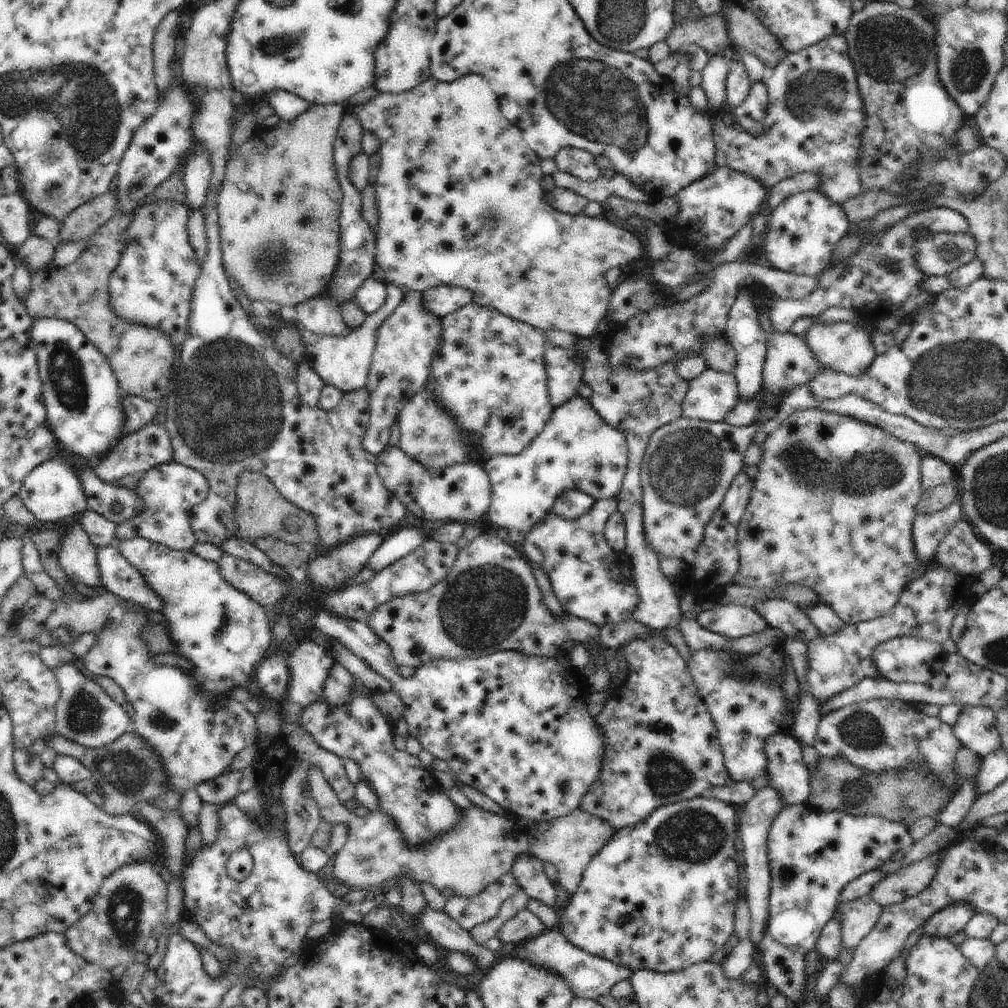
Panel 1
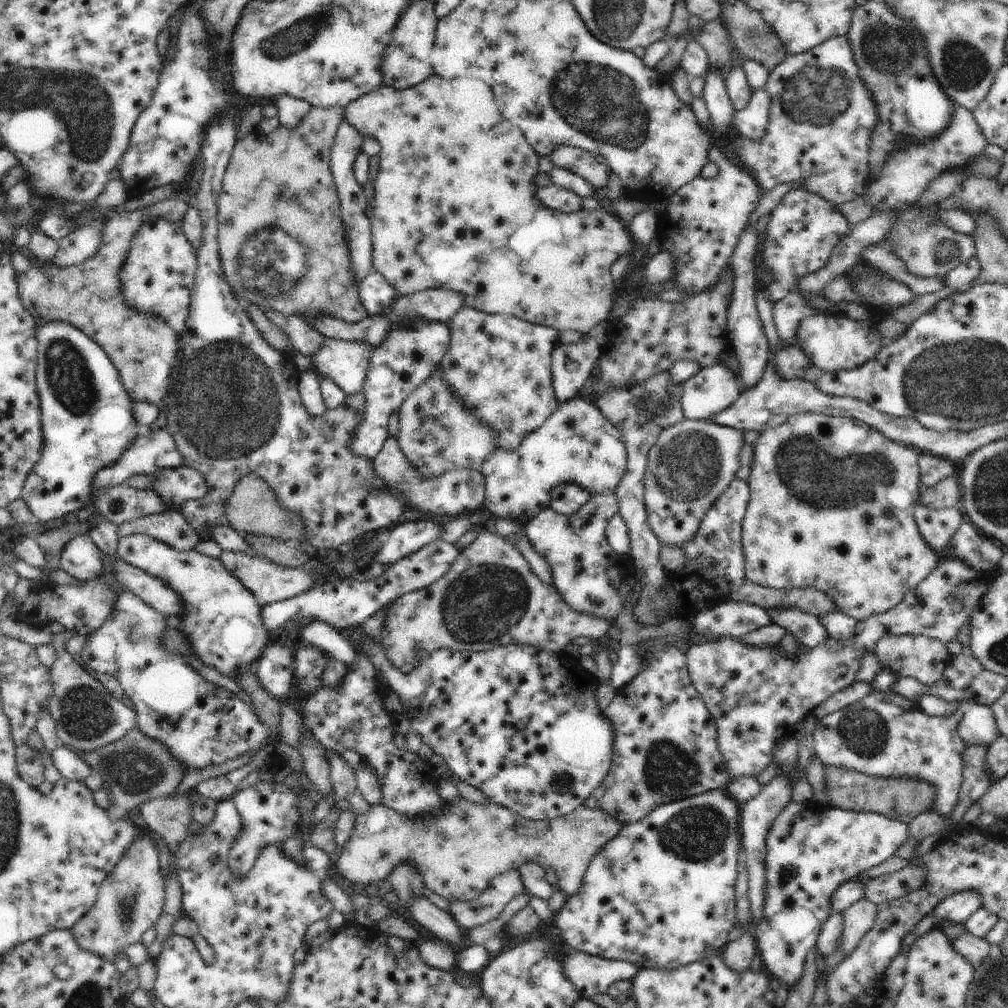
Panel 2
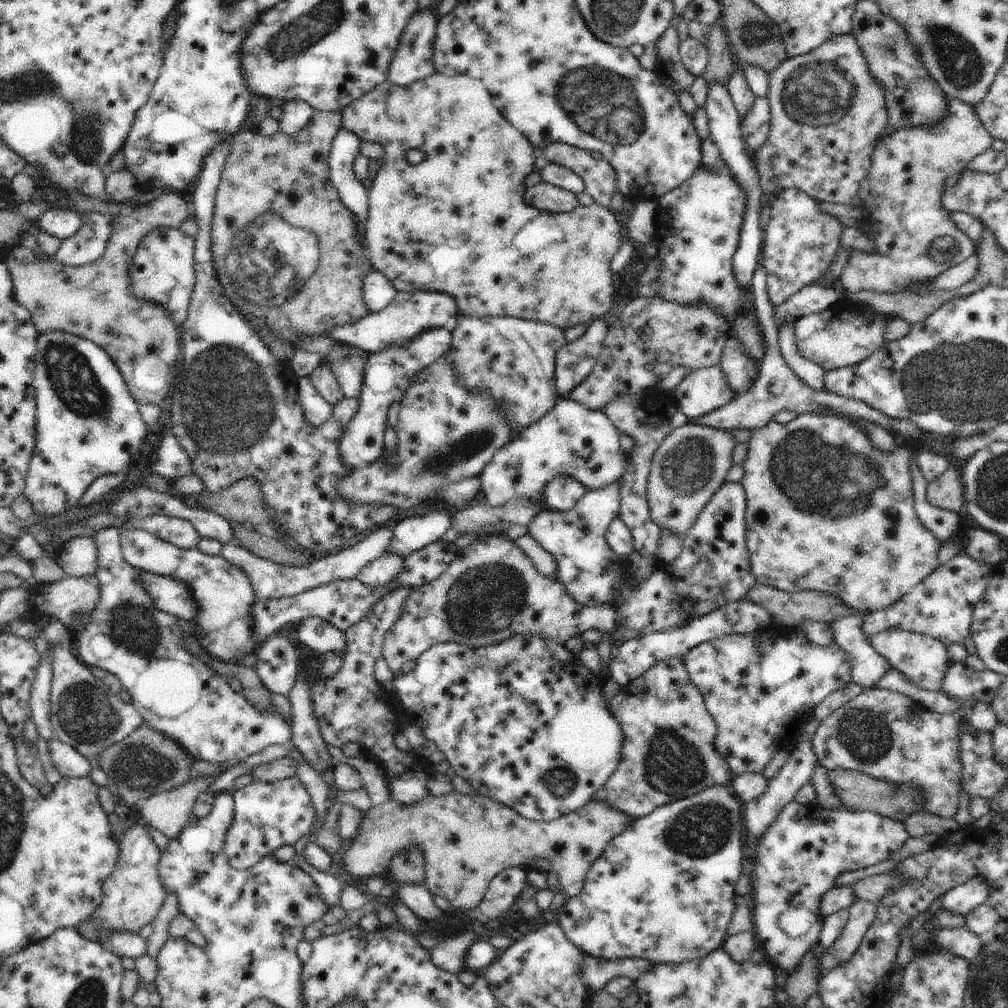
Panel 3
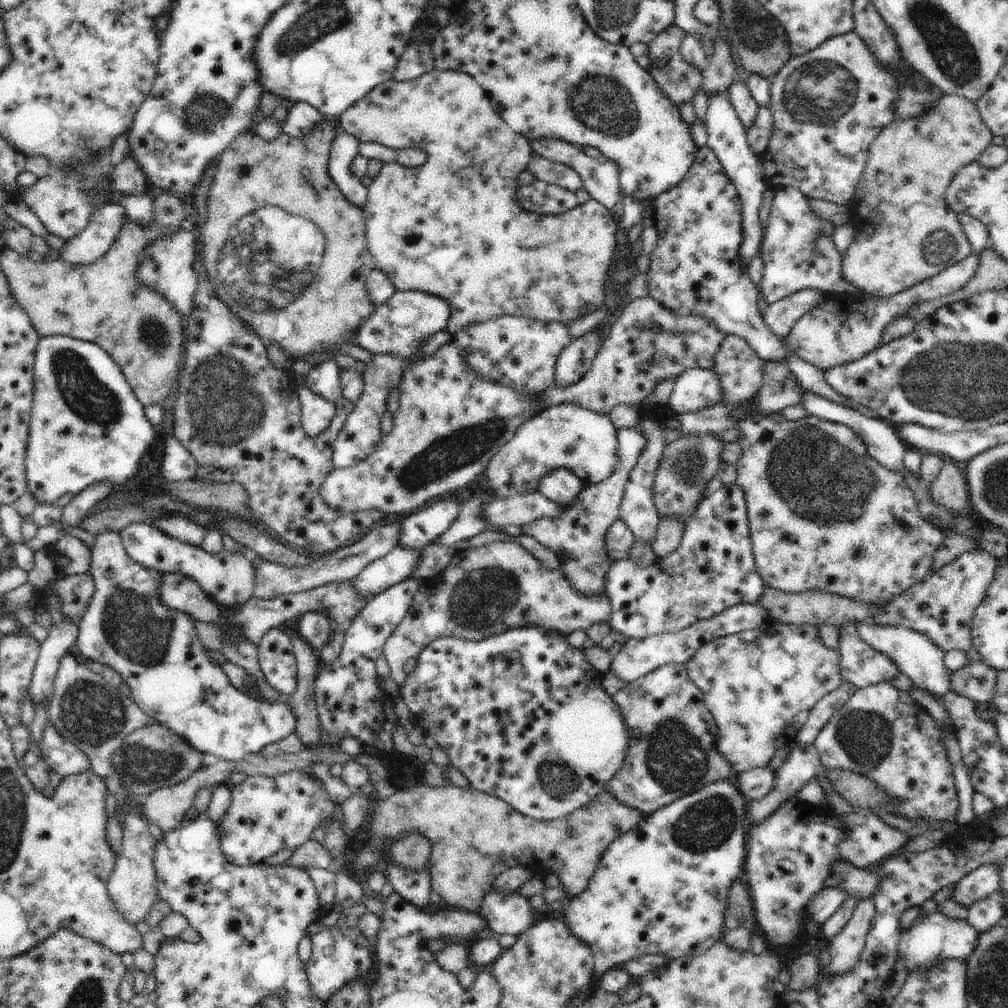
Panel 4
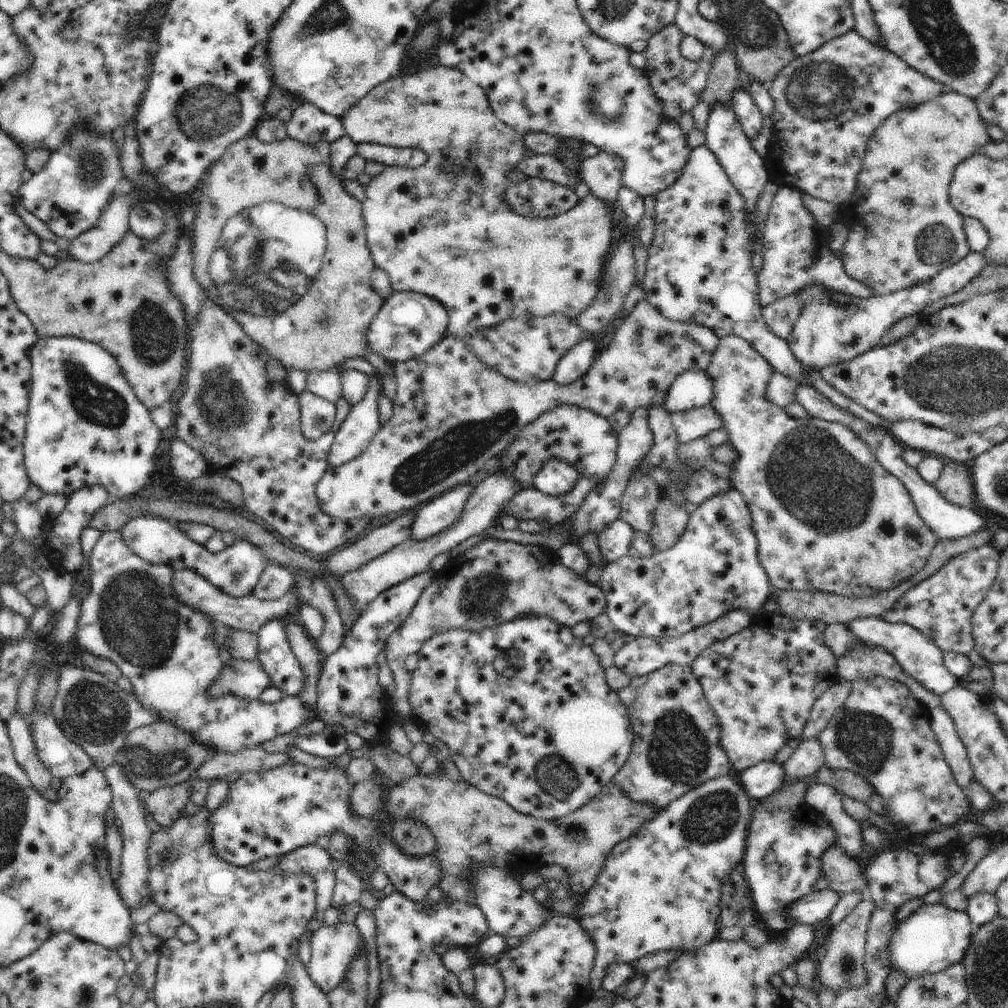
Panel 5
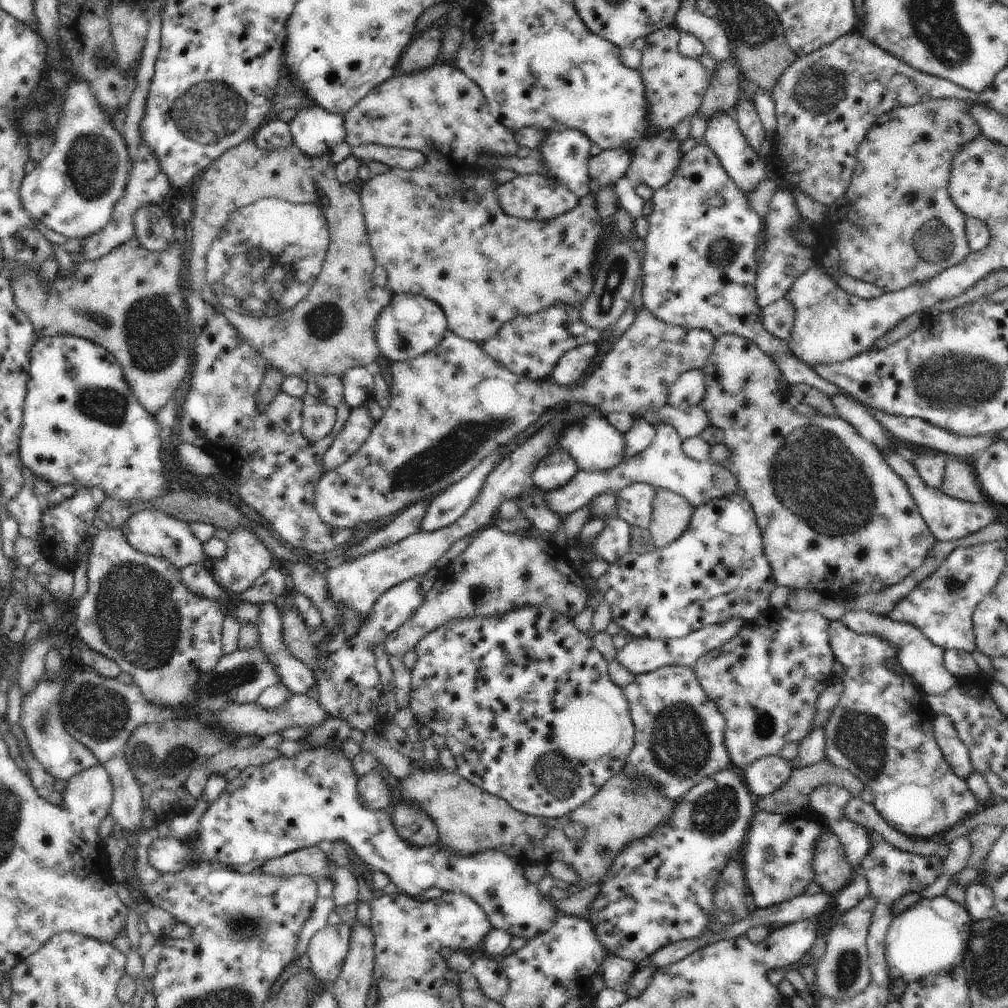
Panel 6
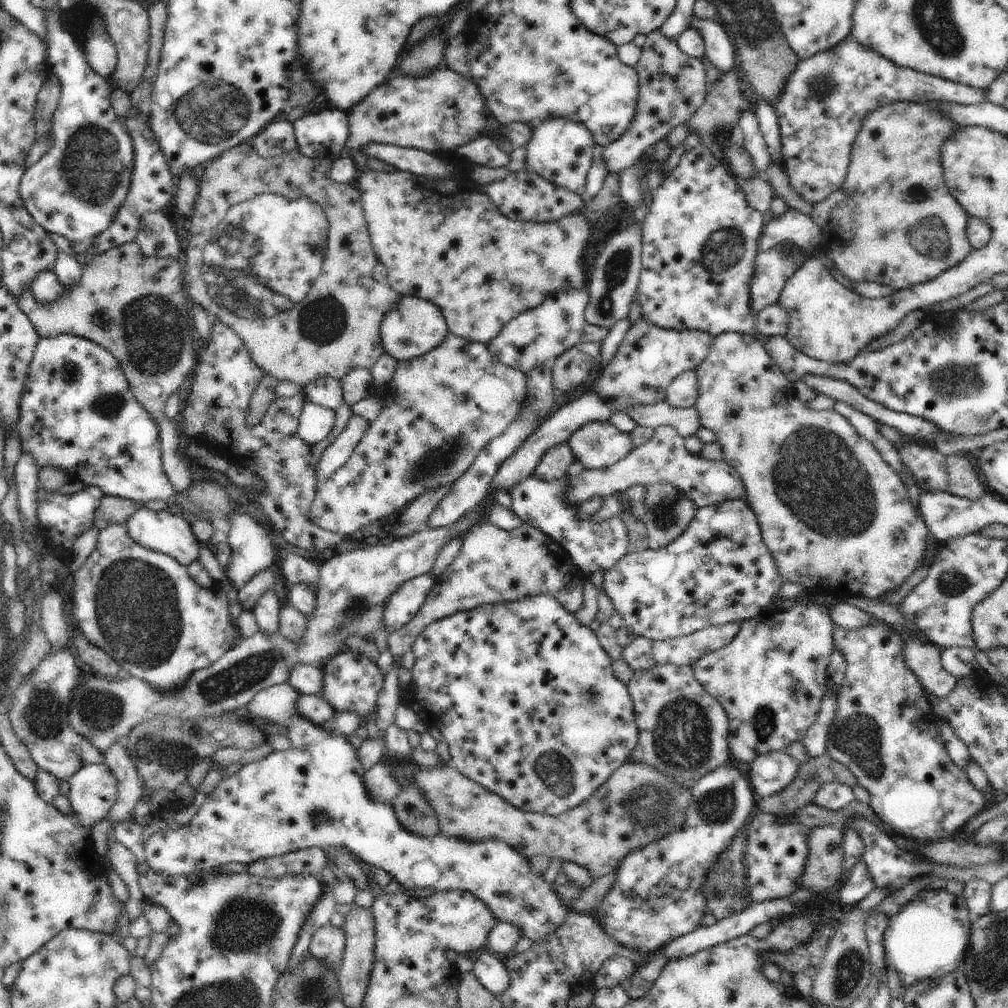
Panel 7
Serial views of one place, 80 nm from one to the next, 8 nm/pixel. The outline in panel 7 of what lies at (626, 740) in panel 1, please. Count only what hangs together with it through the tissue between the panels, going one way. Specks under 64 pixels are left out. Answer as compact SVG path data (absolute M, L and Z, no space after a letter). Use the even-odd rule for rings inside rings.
M668 663L665 665L656 665L655 667L645 671L634 671L632 679L627 682L626 685L633 702L635 721L639 732L637 745L630 753L628 761L634 761L635 763L646 763L652 768L655 768L658 772L661 772L663 775L672 778L676 783L679 784L680 787L687 788L687 790L690 790L705 774L708 774L721 766L730 765L733 762L727 741L729 720L726 711L722 708L722 705L718 702L718 700L716 700L709 692L706 692L706 689L702 686L702 684L696 680L692 665L678 666L674 663Z

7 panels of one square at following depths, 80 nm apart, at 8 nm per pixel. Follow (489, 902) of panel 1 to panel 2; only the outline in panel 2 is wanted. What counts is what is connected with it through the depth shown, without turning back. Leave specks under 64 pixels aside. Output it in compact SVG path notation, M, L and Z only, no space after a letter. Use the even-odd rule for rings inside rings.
M509 870L495 876L477 899L451 902L449 913L462 928L474 928L497 918L512 898L524 892L521 874Z

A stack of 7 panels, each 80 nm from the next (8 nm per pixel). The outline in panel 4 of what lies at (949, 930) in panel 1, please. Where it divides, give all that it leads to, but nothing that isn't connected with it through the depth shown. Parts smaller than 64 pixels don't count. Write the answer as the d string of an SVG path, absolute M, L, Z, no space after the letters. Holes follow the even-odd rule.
M982 865L955 884L950 898L968 909L979 900L990 898L995 894L1000 879L997 865Z

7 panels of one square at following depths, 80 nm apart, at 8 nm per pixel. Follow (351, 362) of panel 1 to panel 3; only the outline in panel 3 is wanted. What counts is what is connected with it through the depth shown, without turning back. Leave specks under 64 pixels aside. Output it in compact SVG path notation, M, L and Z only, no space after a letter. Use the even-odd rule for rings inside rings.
M340 344L339 346L334 347L331 352L325 356L324 362L321 365L324 364L330 364L332 372L334 373L334 376L336 377L336 380L338 381L339 387L342 389L342 392L345 394L346 397L358 397L362 390L362 383L364 378L364 367L367 361L367 354L364 353L362 350L352 347L352 346L344 346L345 344Z

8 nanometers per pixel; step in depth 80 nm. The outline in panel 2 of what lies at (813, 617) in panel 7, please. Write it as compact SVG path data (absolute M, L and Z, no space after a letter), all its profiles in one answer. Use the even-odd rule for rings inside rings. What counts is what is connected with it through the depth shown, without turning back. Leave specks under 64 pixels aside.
M942 557L938 566L910 589L894 608L881 615L872 615L865 621L858 621L853 630L855 635L851 639L836 640L828 636L811 648L808 654L796 653L795 661L788 658L788 653L779 644L768 649L753 649L742 644L740 639L730 637L698 645L690 644L685 650L690 680L716 723L719 749L732 779L757 778L762 774L768 764L773 762L774 743L784 736L785 727L800 722L813 708L822 704L822 701L856 682L864 655L872 653L884 635L926 635L928 638L941 640L944 644L956 639L959 628L987 591L989 581L988 575L972 570L961 560Z

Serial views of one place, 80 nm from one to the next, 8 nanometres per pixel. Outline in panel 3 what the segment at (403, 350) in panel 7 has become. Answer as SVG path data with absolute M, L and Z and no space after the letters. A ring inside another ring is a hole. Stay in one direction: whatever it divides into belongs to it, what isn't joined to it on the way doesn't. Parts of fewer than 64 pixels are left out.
M416 291L399 292L381 311L368 313L362 320L351 325L338 325L330 330L329 337L341 344L356 347L364 353L375 353L390 345L407 345L422 331L443 327L450 316L456 315L456 299L447 292Z

